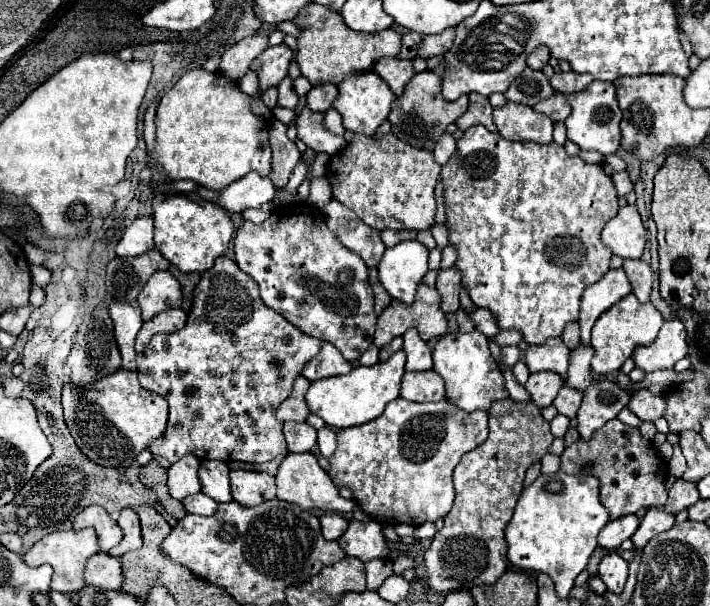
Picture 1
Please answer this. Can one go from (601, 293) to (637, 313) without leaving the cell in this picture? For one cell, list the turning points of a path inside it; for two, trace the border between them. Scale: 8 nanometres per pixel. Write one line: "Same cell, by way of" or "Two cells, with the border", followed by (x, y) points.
Two cells, with the border (591, 345), (591, 331), (596, 320), (600, 316), (605, 315), (610, 308), (613, 308), (614, 304), (617, 304), (632, 293)

